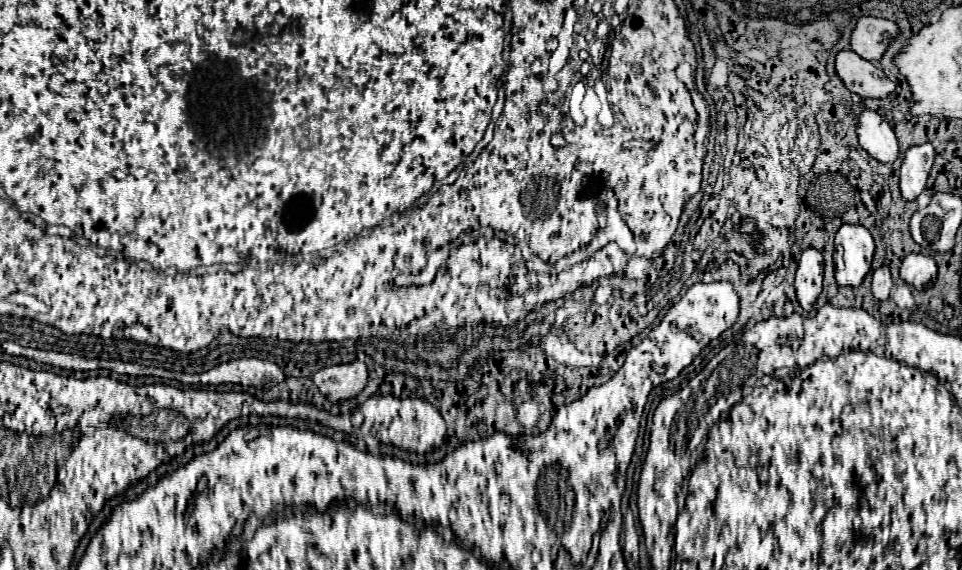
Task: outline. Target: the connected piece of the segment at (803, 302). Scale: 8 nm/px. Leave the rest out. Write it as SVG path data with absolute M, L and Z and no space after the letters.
M805 249L797 273L795 273L795 293L797 301L805 311L811 311L819 293L821 293L821 283L823 283L823 255L817 249Z

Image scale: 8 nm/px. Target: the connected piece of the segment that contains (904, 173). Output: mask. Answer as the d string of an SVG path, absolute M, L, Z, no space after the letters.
M931 143L917 145L905 151L903 165L901 165L901 197L905 201L915 201L917 195L925 189L925 181L929 177L931 165L935 159L935 151Z

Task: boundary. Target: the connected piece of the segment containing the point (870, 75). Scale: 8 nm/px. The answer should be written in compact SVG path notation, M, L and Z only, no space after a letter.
M853 51L837 53L835 73L843 81L843 85L861 99L881 99L895 89L895 83L891 83L877 67L873 67Z

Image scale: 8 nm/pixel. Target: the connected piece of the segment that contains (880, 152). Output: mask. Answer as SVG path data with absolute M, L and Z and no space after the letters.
M863 109L857 115L855 133L861 149L881 163L893 163L899 157L899 147L891 125L875 111Z

